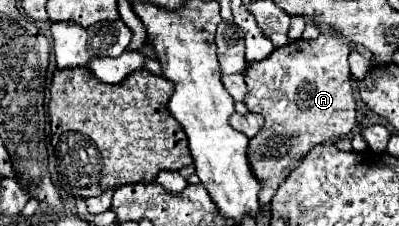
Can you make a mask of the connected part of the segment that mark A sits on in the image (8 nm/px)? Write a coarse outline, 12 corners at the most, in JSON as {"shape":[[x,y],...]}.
{"shape":[[289,42],[243,76],[251,170],[271,202],[313,146],[353,130],[351,46]]}

